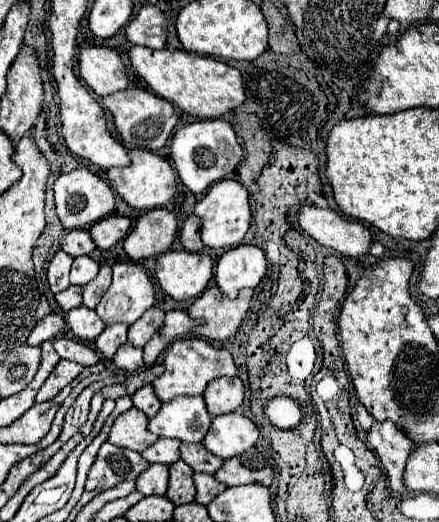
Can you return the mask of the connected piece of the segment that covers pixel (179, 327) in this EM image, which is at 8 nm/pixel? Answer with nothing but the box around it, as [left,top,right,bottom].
[145,310,195,366]

